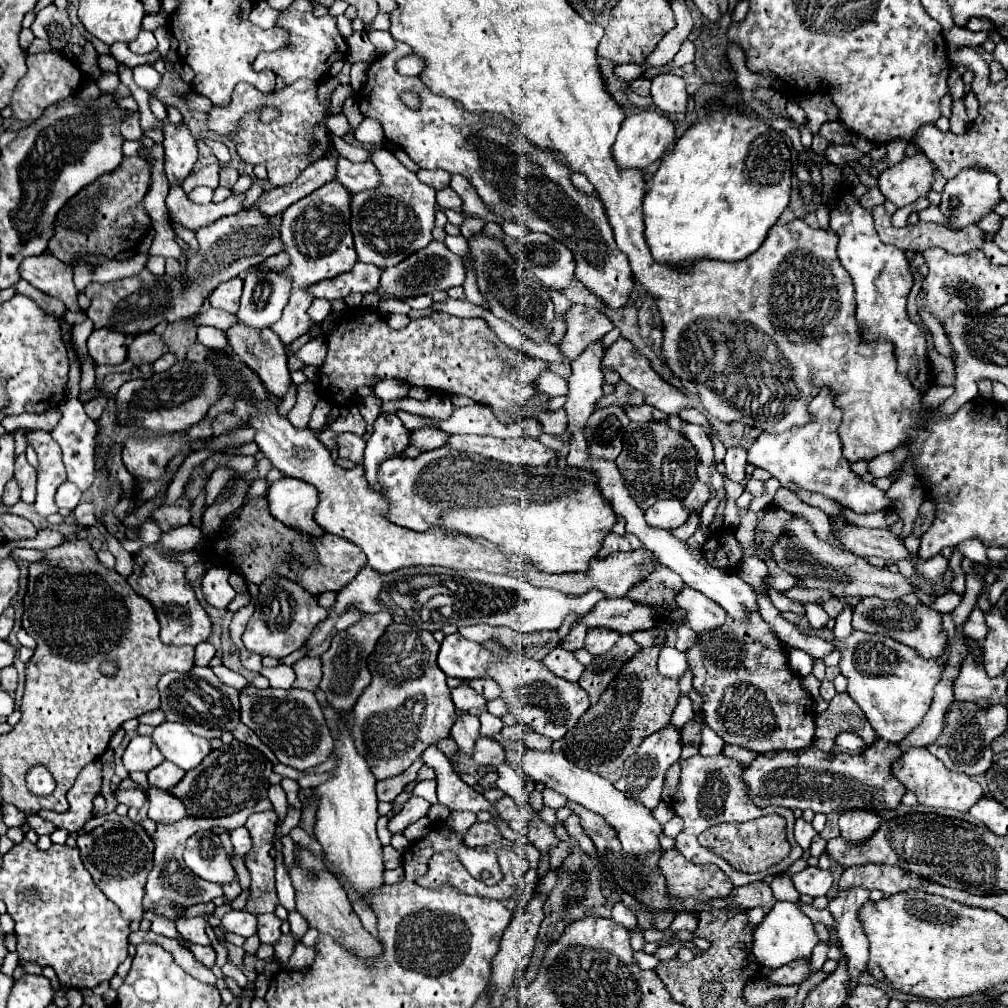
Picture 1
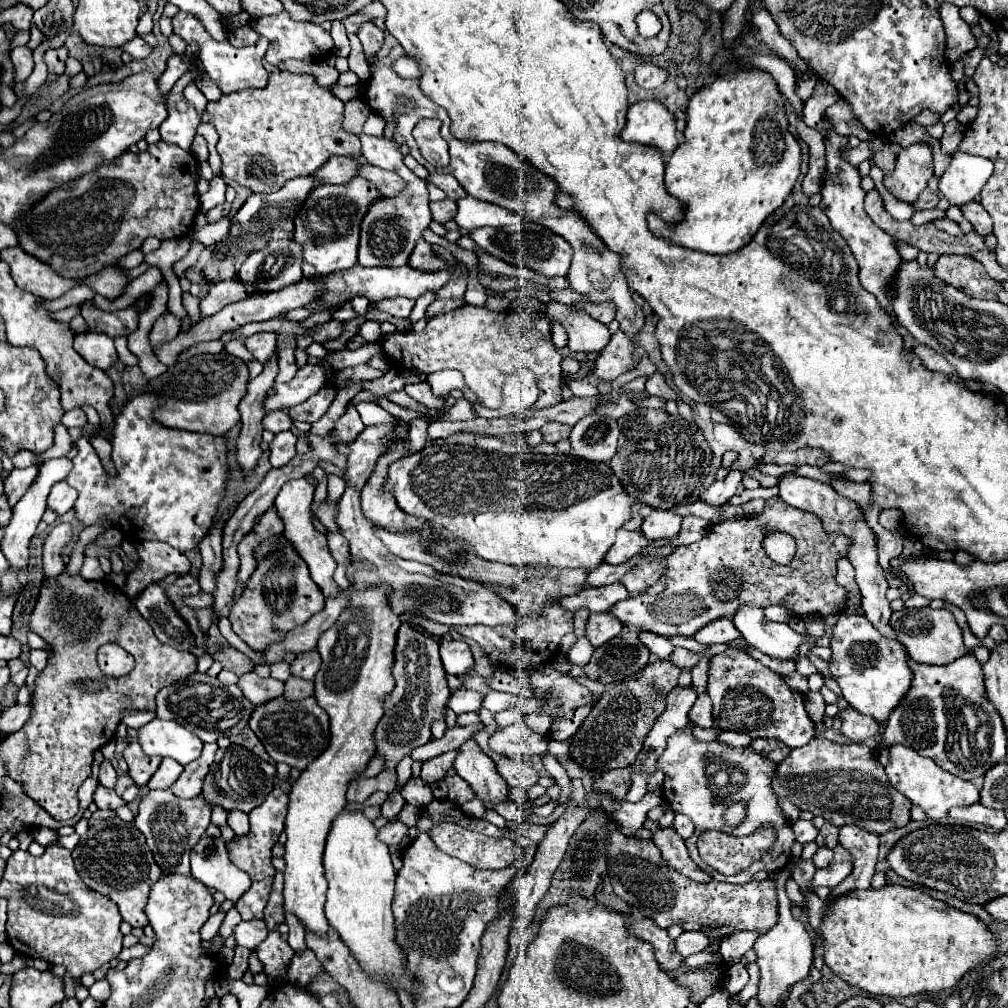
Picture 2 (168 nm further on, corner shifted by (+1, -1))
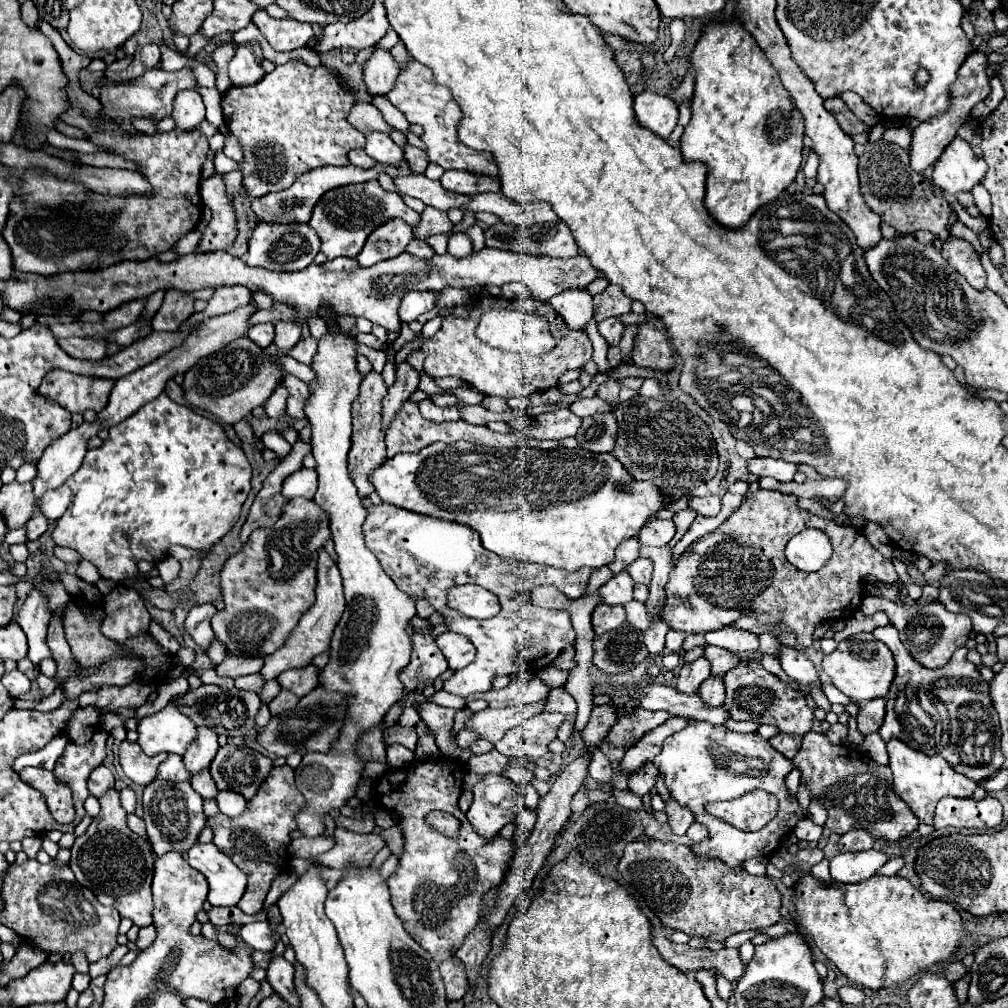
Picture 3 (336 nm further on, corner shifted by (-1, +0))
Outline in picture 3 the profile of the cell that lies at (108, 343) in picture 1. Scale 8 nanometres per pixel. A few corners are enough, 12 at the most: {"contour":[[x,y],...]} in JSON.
{"contour":[[65,338],[59,346],[71,358],[103,360],[107,342]]}

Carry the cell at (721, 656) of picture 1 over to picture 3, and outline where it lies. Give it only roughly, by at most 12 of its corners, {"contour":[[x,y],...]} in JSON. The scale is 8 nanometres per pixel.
{"contour":[[759,662],[723,678],[729,718],[805,736],[805,696]]}

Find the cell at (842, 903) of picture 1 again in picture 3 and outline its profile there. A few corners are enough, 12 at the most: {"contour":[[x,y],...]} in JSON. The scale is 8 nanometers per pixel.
{"contour":[[849,830],[839,840],[843,852],[871,850],[865,830]]}

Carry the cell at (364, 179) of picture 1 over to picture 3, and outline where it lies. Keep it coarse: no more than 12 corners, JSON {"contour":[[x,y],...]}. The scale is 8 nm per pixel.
{"contour":[[425,174],[397,176],[399,194],[439,210],[461,208],[471,196],[447,192]]}

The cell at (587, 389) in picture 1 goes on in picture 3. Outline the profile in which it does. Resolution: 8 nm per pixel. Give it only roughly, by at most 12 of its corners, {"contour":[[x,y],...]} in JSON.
{"contour":[[567,290],[549,300],[571,330],[585,330],[593,298]]}

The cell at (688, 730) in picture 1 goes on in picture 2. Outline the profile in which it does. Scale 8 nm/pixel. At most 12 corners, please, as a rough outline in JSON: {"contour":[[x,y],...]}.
{"contour":[[701,693],[689,711],[689,719],[707,729],[713,727],[713,705]]}

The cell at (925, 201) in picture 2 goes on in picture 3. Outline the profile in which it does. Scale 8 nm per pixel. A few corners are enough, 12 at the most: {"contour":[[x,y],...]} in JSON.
{"contour":[[885,140],[859,158],[861,192],[903,234],[949,238],[950,204]]}

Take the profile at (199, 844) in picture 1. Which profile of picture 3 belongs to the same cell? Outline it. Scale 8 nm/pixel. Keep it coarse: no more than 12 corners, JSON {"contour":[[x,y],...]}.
{"contour":[[215,844],[187,862],[207,878],[211,906],[235,906],[247,874]]}

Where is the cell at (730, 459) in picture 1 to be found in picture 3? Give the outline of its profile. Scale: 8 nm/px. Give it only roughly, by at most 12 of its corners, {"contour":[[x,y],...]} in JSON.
{"contour":[[719,496],[691,498],[689,506],[701,516],[717,516]]}

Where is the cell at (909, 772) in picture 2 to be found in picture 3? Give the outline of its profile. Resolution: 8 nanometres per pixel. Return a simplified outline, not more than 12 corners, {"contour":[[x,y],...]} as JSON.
{"contour":[[889,740],[895,792],[921,822],[945,796],[973,798],[977,782],[941,756]]}

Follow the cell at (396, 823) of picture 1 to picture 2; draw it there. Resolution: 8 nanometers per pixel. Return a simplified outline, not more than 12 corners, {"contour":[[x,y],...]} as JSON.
{"contour":[[401,821],[379,829],[379,841],[387,847],[397,845],[407,827]]}

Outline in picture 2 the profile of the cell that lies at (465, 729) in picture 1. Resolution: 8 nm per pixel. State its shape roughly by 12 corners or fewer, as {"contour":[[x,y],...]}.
{"contour":[[475,741],[461,745],[453,767],[493,809],[509,785]]}

